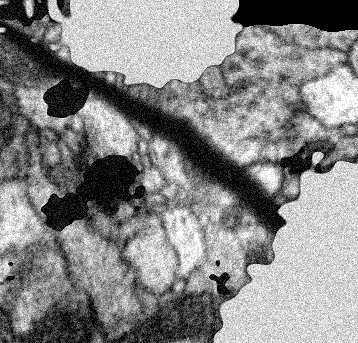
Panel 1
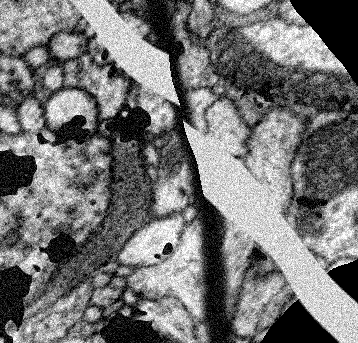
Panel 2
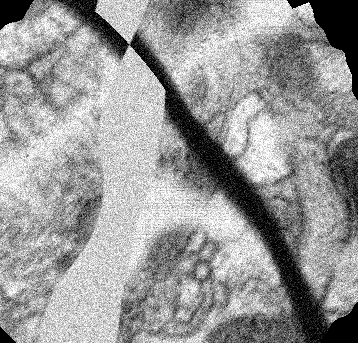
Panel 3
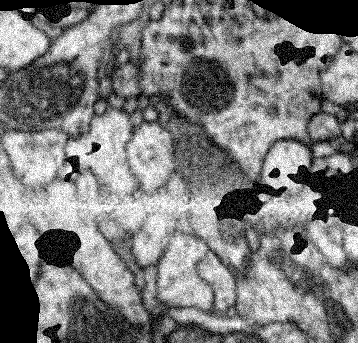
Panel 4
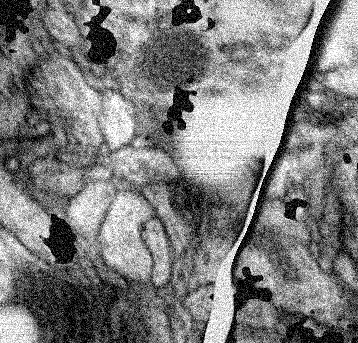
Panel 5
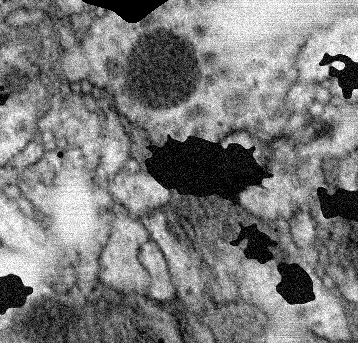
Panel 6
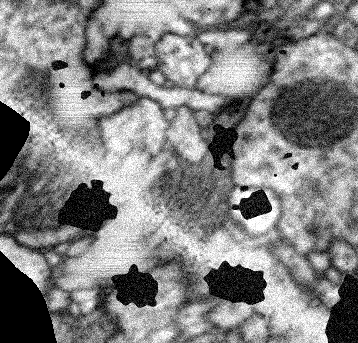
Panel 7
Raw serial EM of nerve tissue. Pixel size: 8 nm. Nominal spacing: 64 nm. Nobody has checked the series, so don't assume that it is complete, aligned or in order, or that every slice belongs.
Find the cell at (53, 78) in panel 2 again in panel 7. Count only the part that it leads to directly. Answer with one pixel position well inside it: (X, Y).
(319, 263)

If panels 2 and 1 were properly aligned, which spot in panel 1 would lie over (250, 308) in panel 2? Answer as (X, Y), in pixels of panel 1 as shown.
(12, 210)

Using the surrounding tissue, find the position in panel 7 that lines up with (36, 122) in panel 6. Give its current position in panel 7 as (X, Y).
(213, 23)

